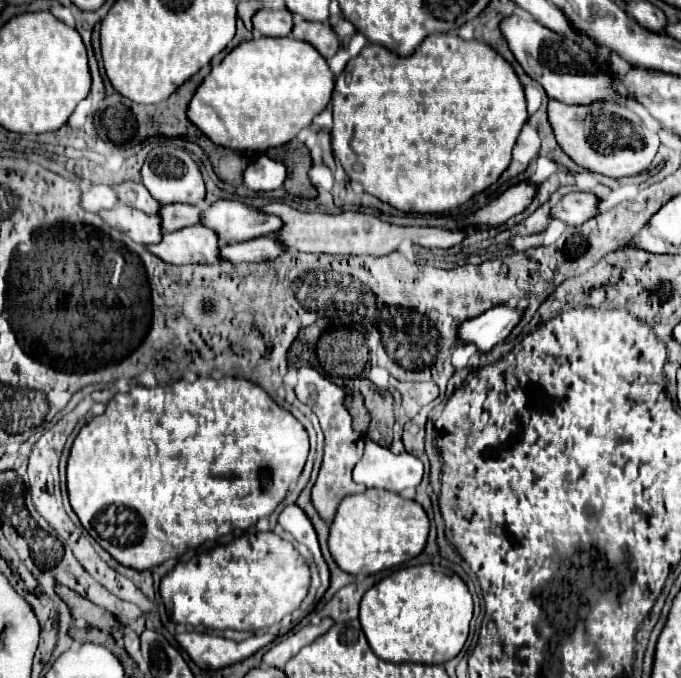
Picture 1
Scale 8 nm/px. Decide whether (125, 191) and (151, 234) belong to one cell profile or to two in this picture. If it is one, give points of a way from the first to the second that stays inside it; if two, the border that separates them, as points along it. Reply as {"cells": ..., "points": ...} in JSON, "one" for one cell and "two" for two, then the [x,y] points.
{"cells":"two","points":[[121,204],[126,204],[128,207],[138,209],[138,211],[143,211],[144,213],[146,213],[146,215],[159,215]]}

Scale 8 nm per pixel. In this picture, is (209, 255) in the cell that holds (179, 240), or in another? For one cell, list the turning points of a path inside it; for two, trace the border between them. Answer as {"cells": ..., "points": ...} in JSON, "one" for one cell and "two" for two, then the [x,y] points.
{"cells":"one","points":[[196,244]]}

